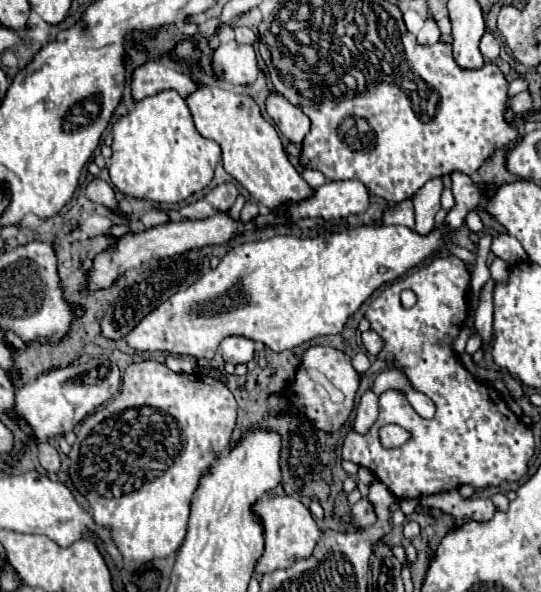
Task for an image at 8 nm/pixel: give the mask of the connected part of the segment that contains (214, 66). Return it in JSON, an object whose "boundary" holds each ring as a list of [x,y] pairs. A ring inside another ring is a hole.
{"boundary":[[[235,41],[221,43],[211,55],[211,71],[225,83],[251,85],[259,73],[253,45],[239,45]]]}

